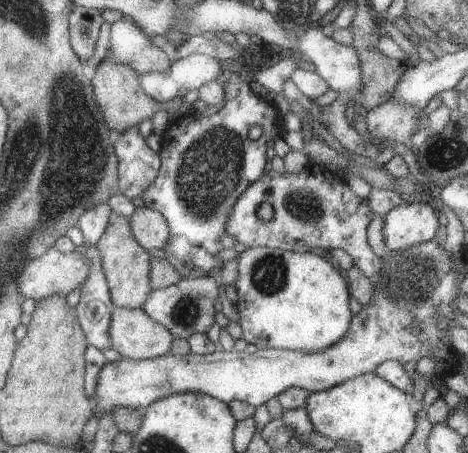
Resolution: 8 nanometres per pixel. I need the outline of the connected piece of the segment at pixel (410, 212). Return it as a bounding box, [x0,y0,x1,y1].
[383,197,440,253]

